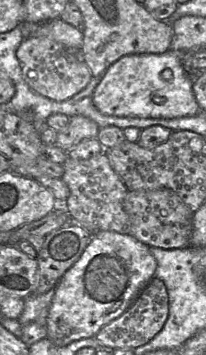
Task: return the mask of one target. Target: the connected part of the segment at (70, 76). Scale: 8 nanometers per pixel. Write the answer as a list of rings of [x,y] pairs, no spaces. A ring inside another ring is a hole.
[[[44,36],[25,38],[16,51],[24,80],[36,93],[54,101],[65,101],[81,92],[92,79],[81,49],[67,47]]]

